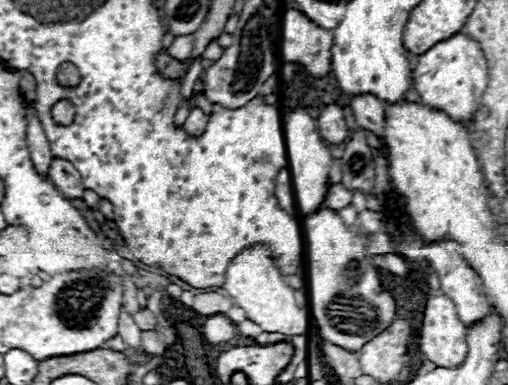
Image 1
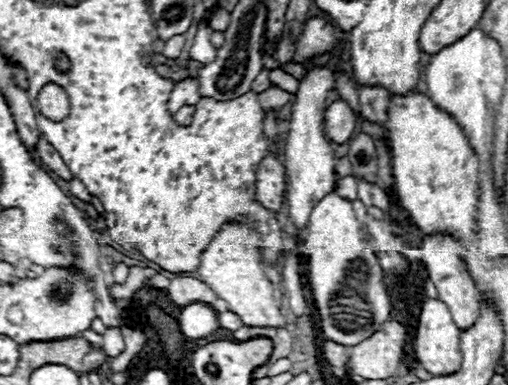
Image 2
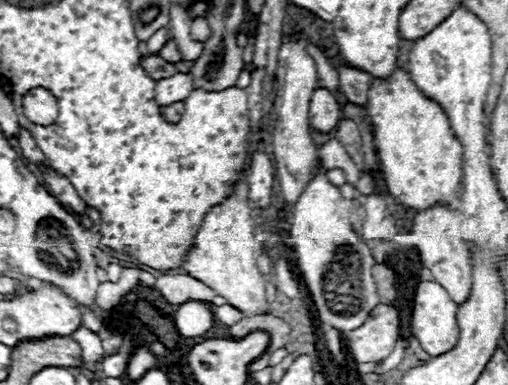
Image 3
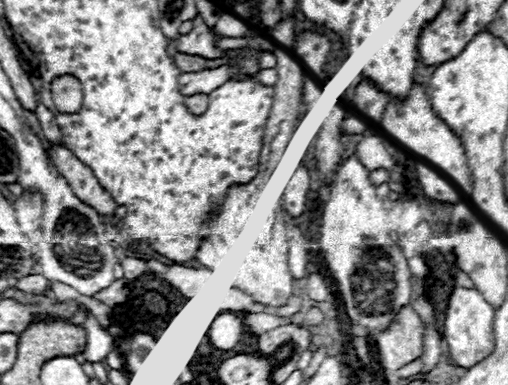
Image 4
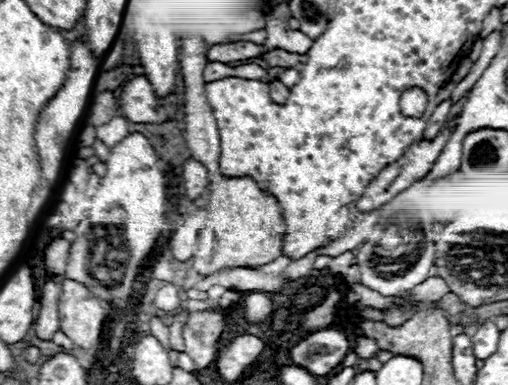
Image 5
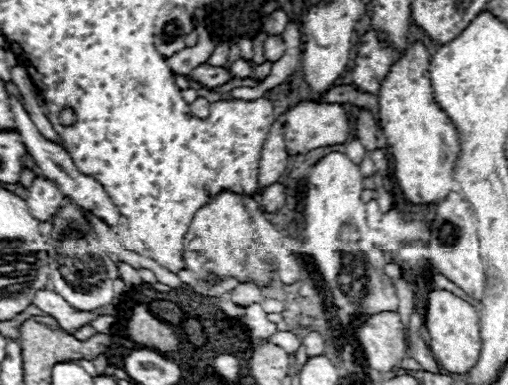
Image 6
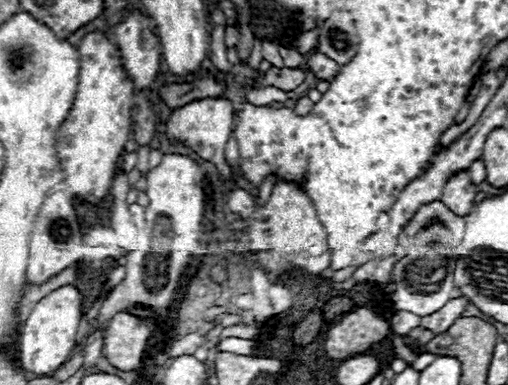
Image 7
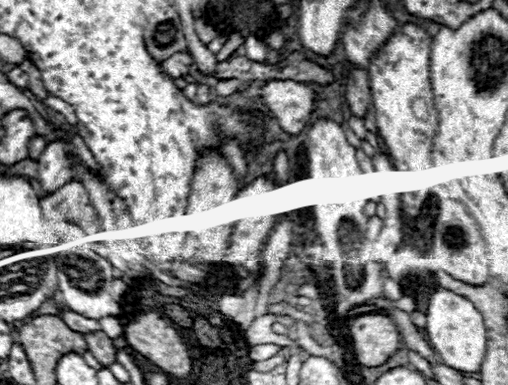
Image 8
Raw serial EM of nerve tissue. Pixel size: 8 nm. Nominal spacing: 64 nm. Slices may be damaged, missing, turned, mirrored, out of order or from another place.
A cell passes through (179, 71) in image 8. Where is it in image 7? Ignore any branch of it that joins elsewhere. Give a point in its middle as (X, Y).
(323, 67)

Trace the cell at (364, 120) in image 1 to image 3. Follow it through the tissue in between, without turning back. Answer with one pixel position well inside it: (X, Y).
(355, 85)

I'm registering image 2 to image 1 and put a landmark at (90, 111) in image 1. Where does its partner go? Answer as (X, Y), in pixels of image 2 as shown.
(79, 103)

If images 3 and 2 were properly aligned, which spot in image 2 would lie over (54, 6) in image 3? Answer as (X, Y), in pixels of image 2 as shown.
(74, 2)

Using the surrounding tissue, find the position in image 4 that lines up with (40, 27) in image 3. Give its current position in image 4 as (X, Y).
(68, 9)

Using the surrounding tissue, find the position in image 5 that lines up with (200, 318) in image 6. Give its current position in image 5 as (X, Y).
(271, 301)

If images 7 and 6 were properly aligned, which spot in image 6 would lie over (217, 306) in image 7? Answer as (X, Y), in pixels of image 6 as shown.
(288, 304)

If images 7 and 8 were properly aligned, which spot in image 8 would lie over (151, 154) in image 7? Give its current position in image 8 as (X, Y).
(354, 130)

